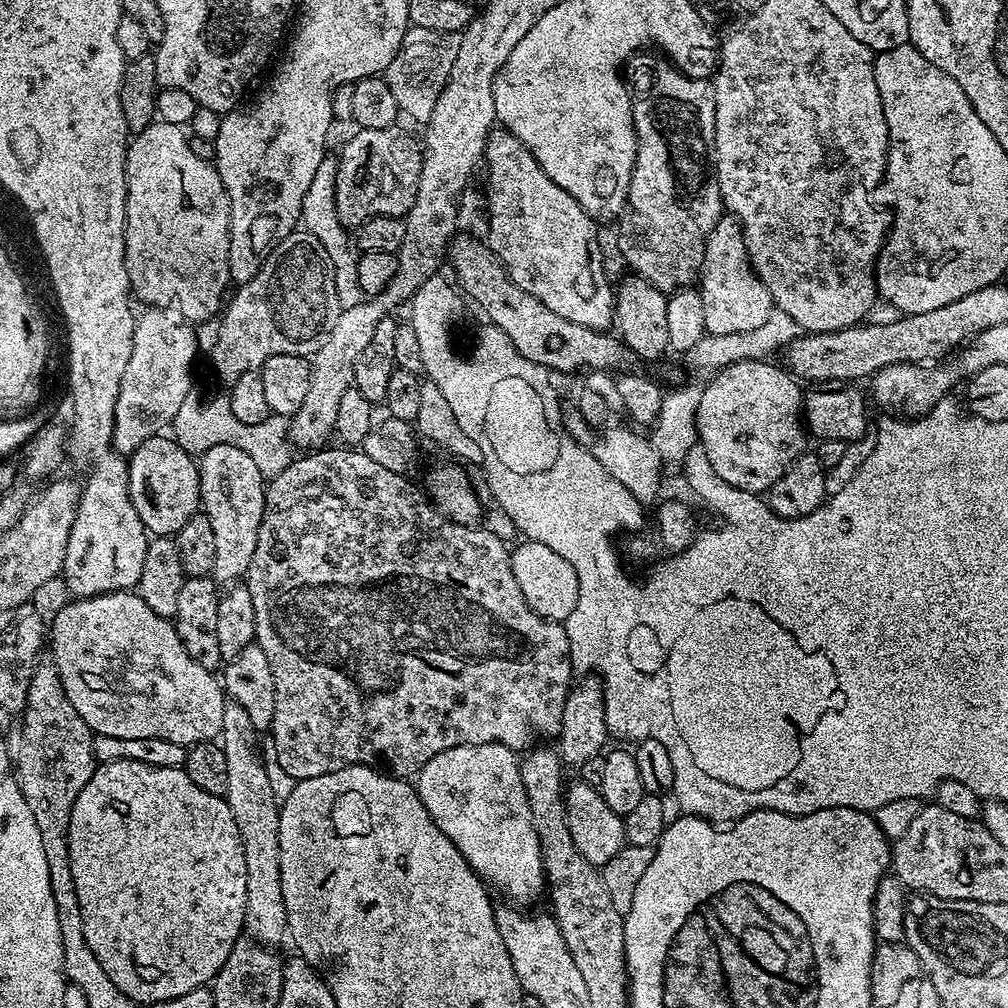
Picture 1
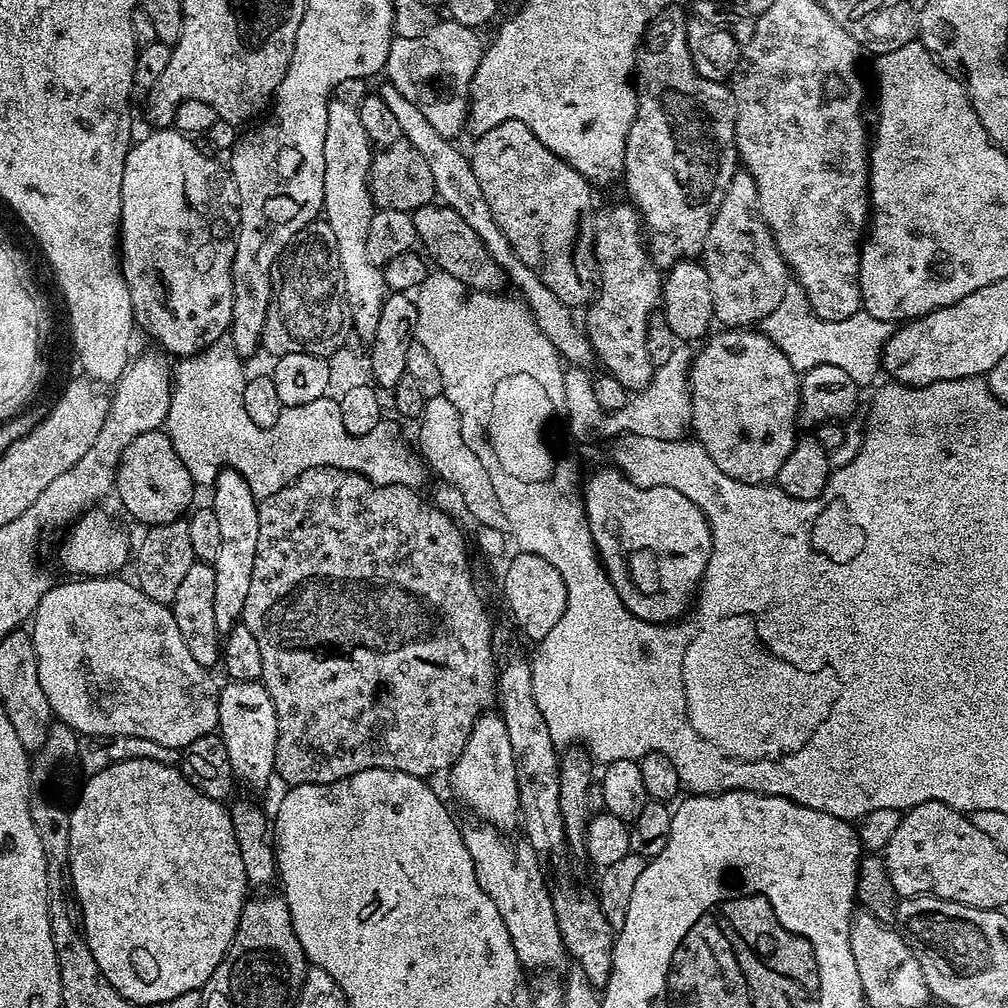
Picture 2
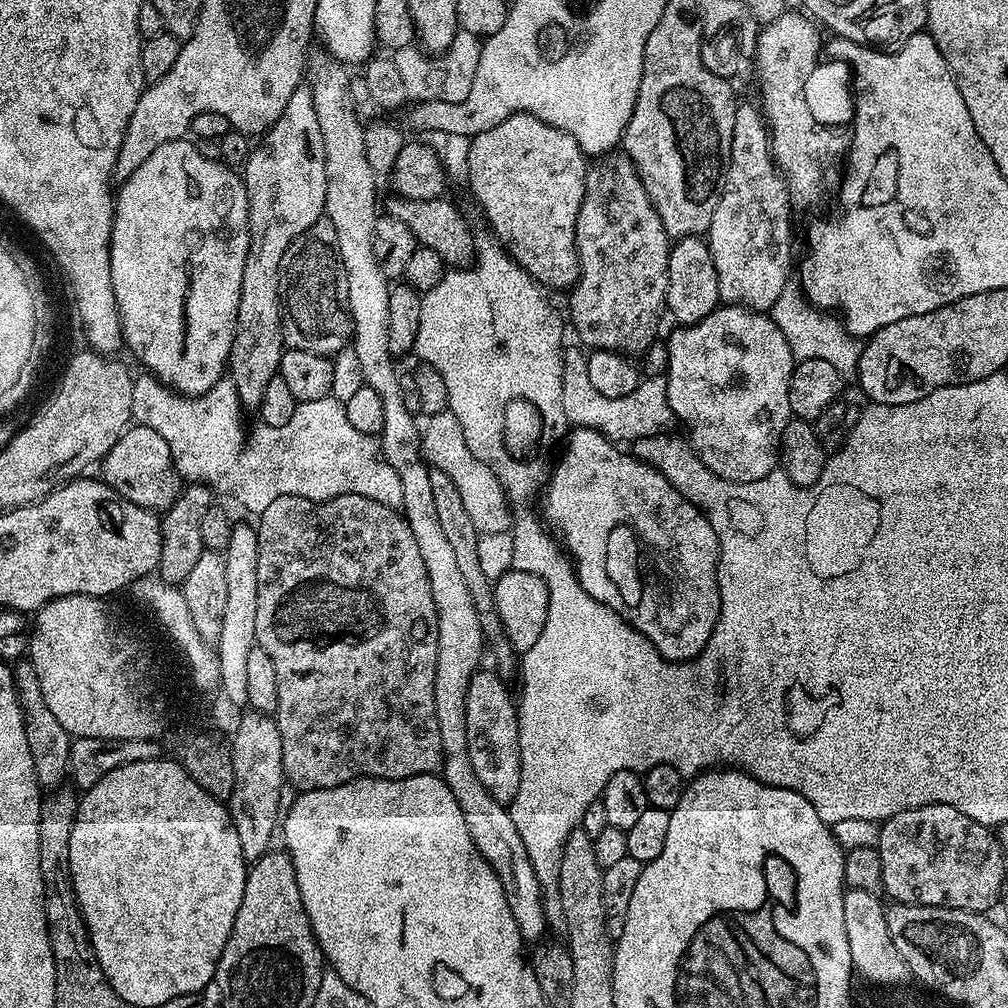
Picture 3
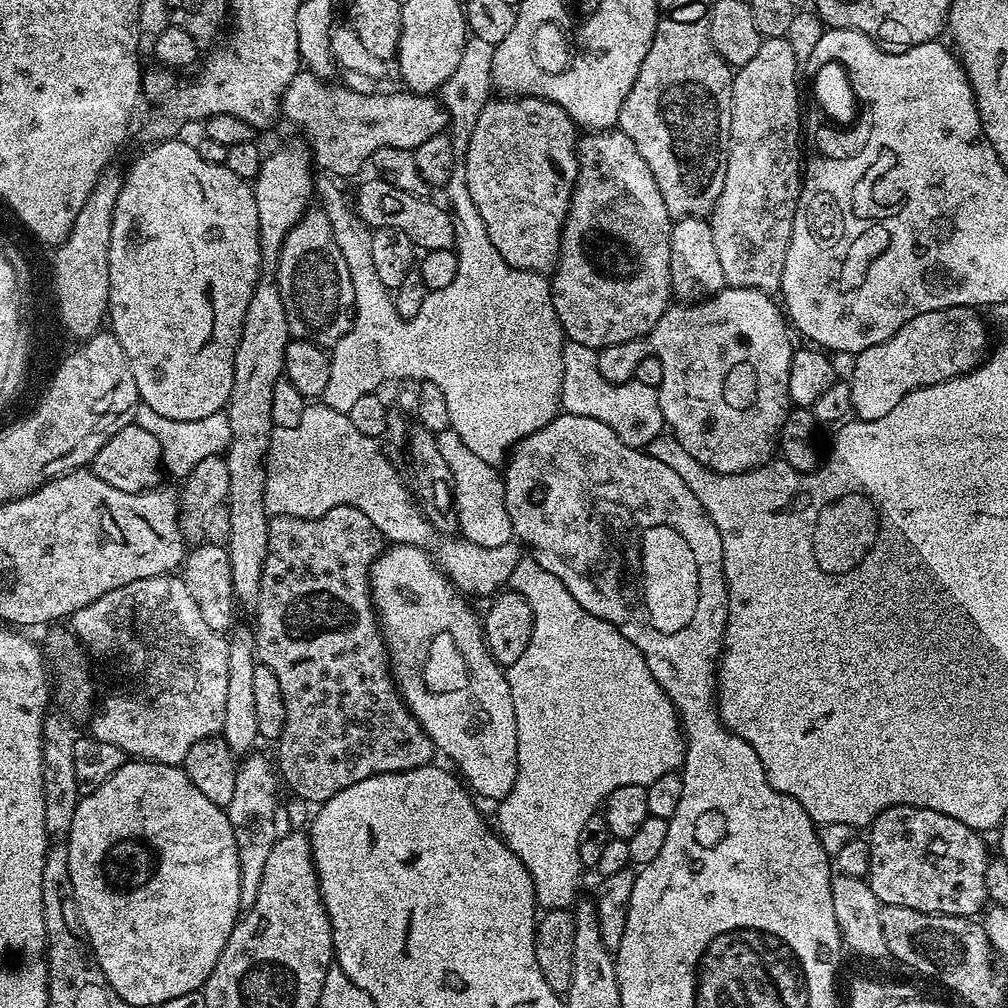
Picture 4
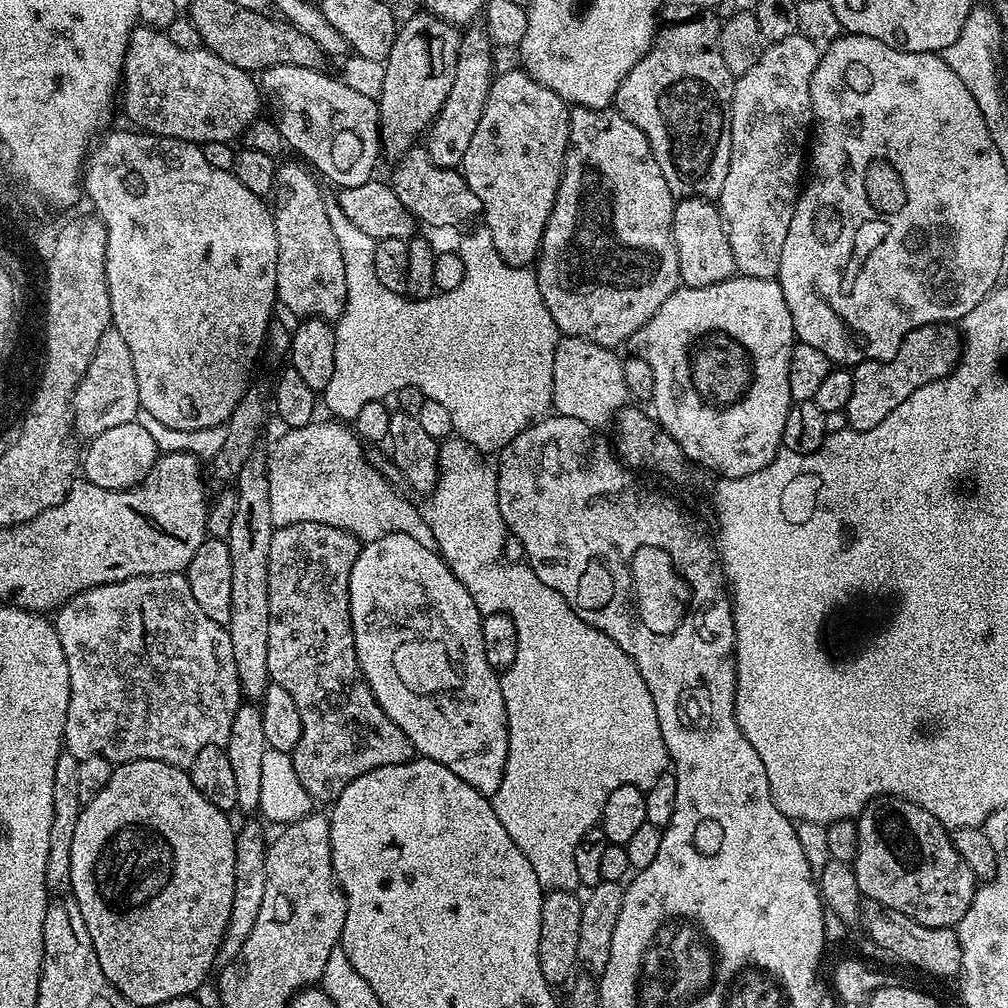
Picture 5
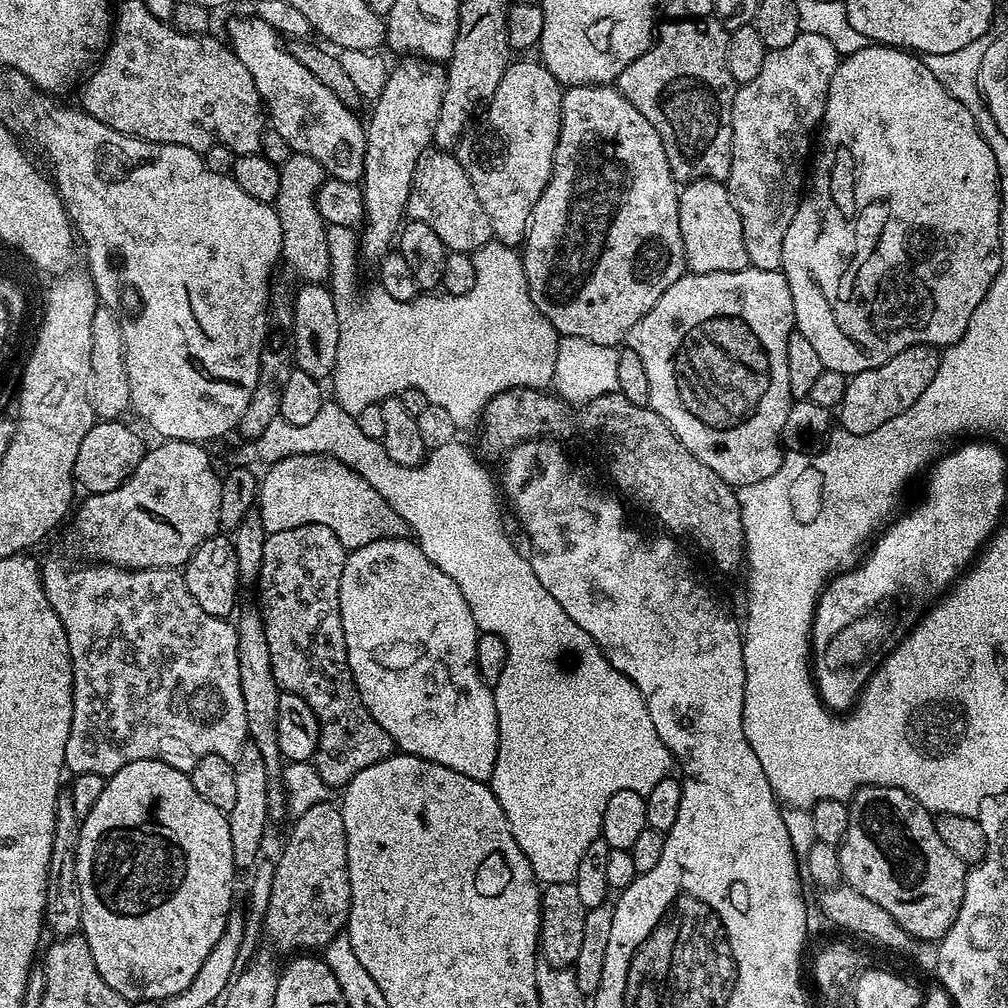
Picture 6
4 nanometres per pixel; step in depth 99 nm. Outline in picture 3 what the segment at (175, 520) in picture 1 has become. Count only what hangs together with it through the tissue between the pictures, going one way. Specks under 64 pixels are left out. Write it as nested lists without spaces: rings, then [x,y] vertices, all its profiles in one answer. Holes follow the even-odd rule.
[[[149,424],[129,426],[104,456],[102,467],[105,484],[111,486],[122,498],[152,512],[163,513],[179,498],[182,477],[172,461],[170,446],[166,446],[166,438],[162,438],[162,434],[158,434],[158,430]]]

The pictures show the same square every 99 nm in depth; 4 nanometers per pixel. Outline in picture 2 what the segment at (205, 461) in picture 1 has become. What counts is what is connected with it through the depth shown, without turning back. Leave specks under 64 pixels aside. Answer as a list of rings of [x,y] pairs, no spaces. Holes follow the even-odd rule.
[[[221,467],[210,491],[210,506],[214,510],[214,518],[218,518],[218,527],[222,534],[218,558],[211,561],[214,570],[214,626],[218,626],[222,634],[227,634],[241,623],[244,614],[250,578],[254,575],[254,554],[258,554],[260,506],[244,475],[234,468]]]

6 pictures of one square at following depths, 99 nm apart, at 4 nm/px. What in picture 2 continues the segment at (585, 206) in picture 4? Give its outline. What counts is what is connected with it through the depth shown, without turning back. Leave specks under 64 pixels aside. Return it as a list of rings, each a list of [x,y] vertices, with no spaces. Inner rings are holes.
[[[631,203],[612,204],[595,213],[594,235],[592,237],[592,254],[594,272],[598,277],[598,287],[587,305],[582,329],[588,336],[596,359],[604,363],[603,371],[613,376],[629,393],[640,392],[652,380],[653,366],[650,352],[646,350],[646,330],[648,319],[657,311],[662,300],[662,272],[652,262],[648,254],[645,237],[642,235],[642,221],[639,212]]]

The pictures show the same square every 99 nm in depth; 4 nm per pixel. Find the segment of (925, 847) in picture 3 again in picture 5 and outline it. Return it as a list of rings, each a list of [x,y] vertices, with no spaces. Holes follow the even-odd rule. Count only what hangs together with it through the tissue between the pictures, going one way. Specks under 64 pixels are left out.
[[[878,796],[876,799],[871,800],[860,811],[860,815],[855,817],[855,822],[858,830],[858,850],[856,851],[856,858],[851,865],[854,878],[858,882],[858,890],[861,897],[864,900],[878,902],[882,906],[890,906],[890,910],[898,910],[898,914],[906,914],[906,918],[914,918],[914,922],[922,922],[922,926],[955,929],[956,925],[966,914],[966,910],[970,910],[970,902],[974,898],[978,887],[978,877],[970,870],[970,866],[966,866],[962,854],[953,846],[949,829],[940,824],[938,818],[934,818],[934,814],[930,814],[922,806],[918,806],[914,802],[906,802],[897,796]]]

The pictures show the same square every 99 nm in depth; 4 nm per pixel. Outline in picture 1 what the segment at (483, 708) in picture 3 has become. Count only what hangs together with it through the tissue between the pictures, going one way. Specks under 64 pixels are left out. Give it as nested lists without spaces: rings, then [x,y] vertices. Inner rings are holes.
[[[501,744],[442,750],[421,766],[414,787],[438,830],[458,848],[485,885],[496,887],[505,901],[516,906],[532,906],[528,904],[545,895],[544,863],[530,818],[530,802],[522,790],[517,753]]]

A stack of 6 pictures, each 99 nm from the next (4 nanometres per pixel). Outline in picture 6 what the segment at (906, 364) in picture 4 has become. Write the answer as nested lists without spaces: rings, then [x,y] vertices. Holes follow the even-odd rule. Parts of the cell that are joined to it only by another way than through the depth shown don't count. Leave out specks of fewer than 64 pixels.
[[[915,344],[902,350],[902,354],[894,354],[890,362],[882,362],[882,366],[862,370],[857,376],[851,377],[838,409],[839,427],[850,434],[870,434],[870,430],[878,430],[878,426],[898,418],[898,414],[922,398],[922,390],[930,386],[940,358],[941,353],[929,344]]]

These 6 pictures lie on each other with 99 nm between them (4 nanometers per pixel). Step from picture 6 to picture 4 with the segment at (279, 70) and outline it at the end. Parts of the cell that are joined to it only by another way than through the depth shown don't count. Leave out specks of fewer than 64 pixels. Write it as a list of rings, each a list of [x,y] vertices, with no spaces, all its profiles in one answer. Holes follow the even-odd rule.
[[[301,70],[300,73],[292,79],[290,86],[286,86],[286,94],[284,95],[284,103],[282,105],[282,116],[285,121],[288,119],[290,123],[297,124],[297,126],[304,131],[304,136],[308,139],[309,146],[312,147],[313,153],[311,152],[311,155],[314,157],[314,160],[314,155],[316,155],[317,161],[315,160],[315,163],[317,165],[320,163],[321,166],[324,167],[321,169],[323,169],[325,173],[331,174],[333,177],[341,178],[340,176],[354,175],[363,164],[367,165],[369,161],[371,161],[372,155],[375,154],[379,148],[394,146],[395,148],[411,148],[414,150],[418,146],[422,146],[422,142],[426,142],[426,138],[441,135],[441,133],[449,127],[449,115],[445,111],[444,105],[441,104],[440,100],[437,99],[435,95],[409,92],[407,90],[399,90],[400,92],[383,92],[383,90],[377,90],[370,94],[354,94],[354,90],[343,86],[337,86],[337,88],[335,88],[334,85],[328,83],[332,82],[325,82],[315,73]]]

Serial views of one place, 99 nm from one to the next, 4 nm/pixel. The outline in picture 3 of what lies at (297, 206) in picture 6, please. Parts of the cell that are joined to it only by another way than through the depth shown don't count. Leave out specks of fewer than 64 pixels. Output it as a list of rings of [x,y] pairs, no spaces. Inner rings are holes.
[[[321,218],[318,222],[314,222],[314,226],[310,226],[310,230],[302,230],[302,234],[298,234],[298,238],[294,238],[294,242],[290,242],[286,254],[282,254],[282,266],[280,267],[280,306],[280,325],[282,326],[282,334],[284,335],[285,349],[297,348],[298,350],[306,350],[310,354],[332,358],[335,357],[337,352],[349,347],[352,338],[352,315],[348,309],[346,266],[342,266],[342,254],[338,254],[338,234],[334,234],[334,222],[330,222],[326,218]]]

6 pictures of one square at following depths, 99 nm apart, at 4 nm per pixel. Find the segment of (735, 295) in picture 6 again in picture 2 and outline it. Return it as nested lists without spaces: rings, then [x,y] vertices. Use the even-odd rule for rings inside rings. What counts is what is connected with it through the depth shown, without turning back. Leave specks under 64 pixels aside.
[[[720,330],[699,348],[688,374],[695,439],[722,474],[747,484],[775,481],[798,439],[800,382],[794,366],[760,330]]]

